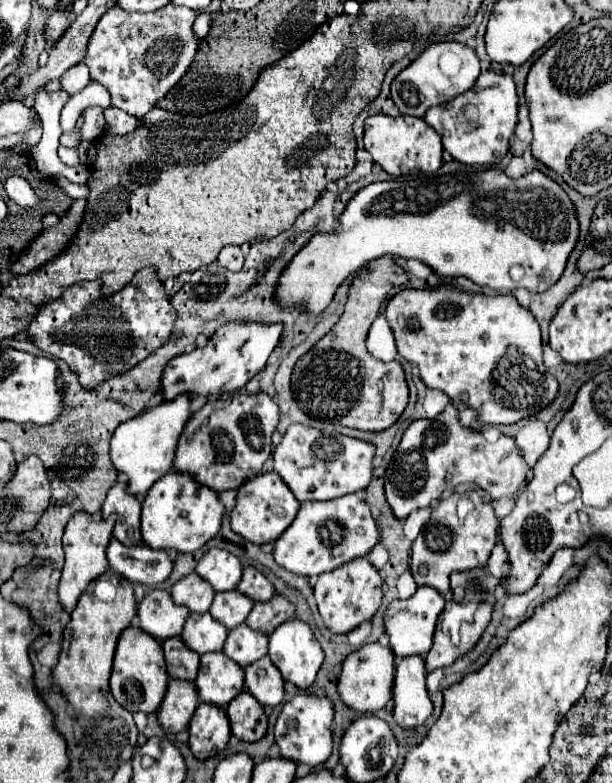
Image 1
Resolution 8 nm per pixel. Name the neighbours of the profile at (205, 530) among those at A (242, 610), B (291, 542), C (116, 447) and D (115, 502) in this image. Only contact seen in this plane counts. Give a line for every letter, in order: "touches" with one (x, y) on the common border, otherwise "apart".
A: apart
B: apart
C: touches (156, 481)
D: touches (140, 522)

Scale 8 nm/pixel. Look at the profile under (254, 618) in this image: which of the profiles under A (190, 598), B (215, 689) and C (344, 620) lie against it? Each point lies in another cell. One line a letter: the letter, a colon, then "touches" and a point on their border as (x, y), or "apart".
A: apart
B: apart
C: apart

